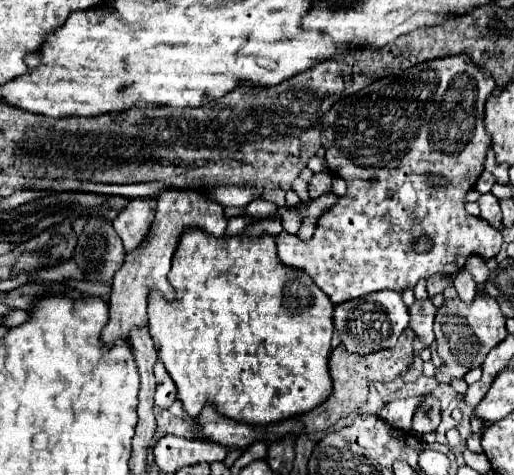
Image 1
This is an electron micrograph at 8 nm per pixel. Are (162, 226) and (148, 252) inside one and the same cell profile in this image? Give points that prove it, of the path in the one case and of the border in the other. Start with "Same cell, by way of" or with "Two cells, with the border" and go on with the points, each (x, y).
Same cell, by way of (161, 241)

